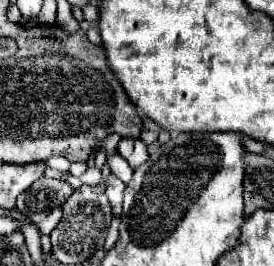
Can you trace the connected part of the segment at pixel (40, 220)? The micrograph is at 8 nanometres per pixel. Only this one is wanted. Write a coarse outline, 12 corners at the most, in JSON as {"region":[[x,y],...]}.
{"region":[[40,178],[18,196],[16,208],[42,234],[62,218],[74,188]]}

